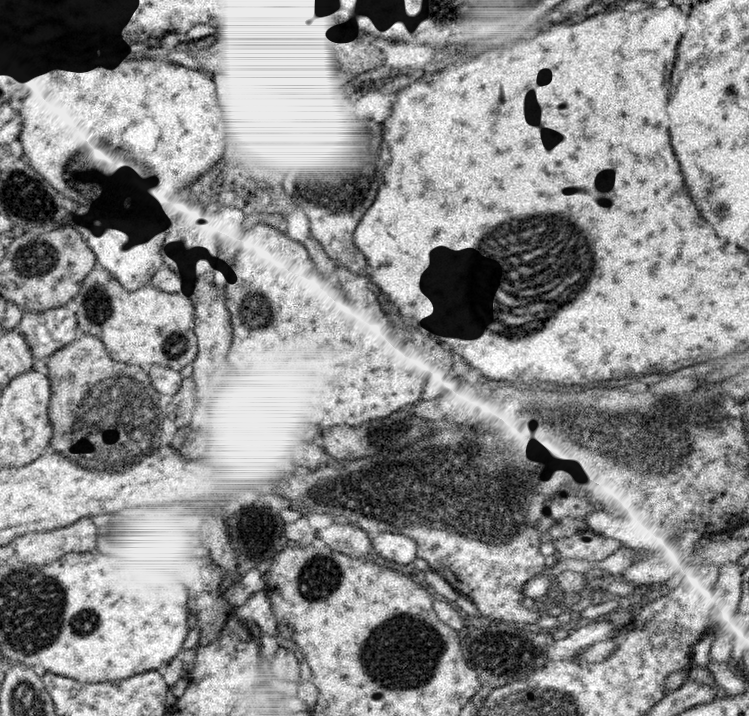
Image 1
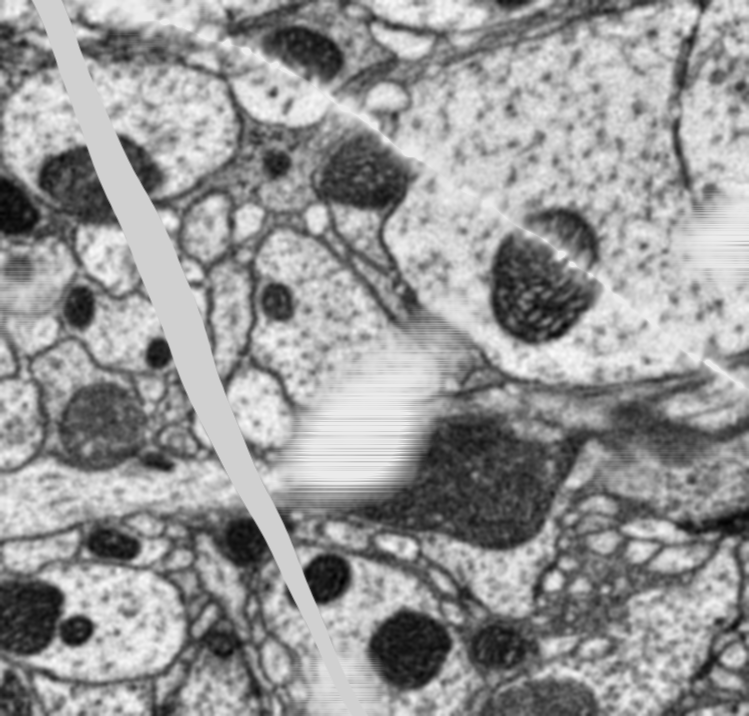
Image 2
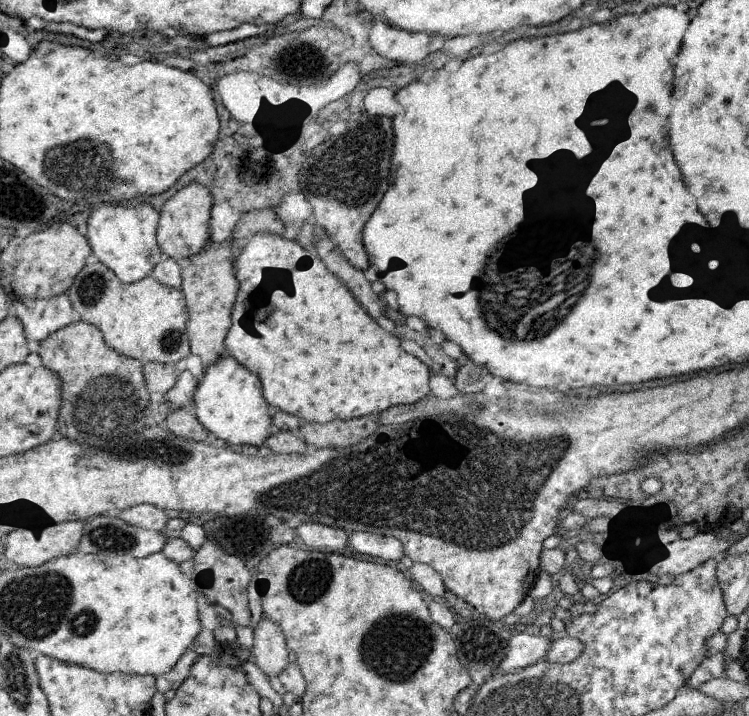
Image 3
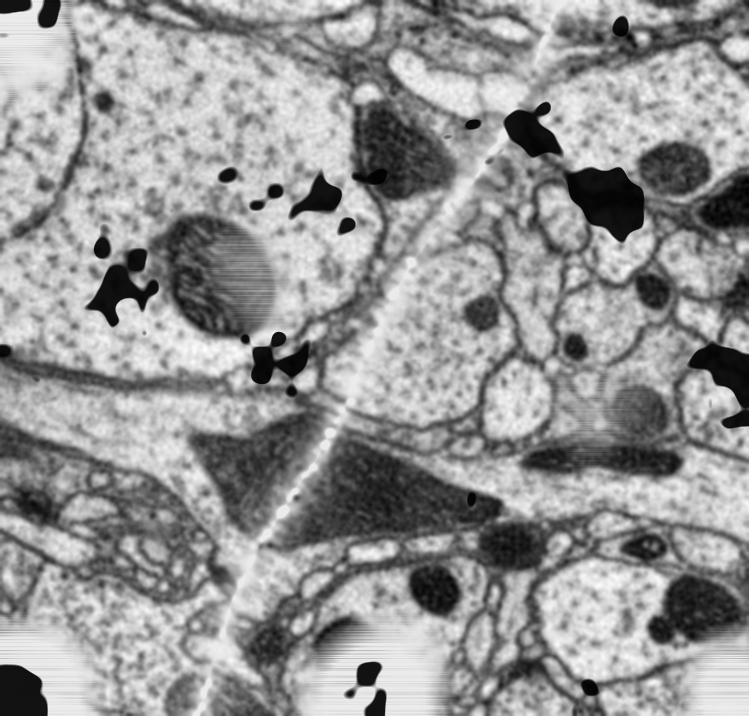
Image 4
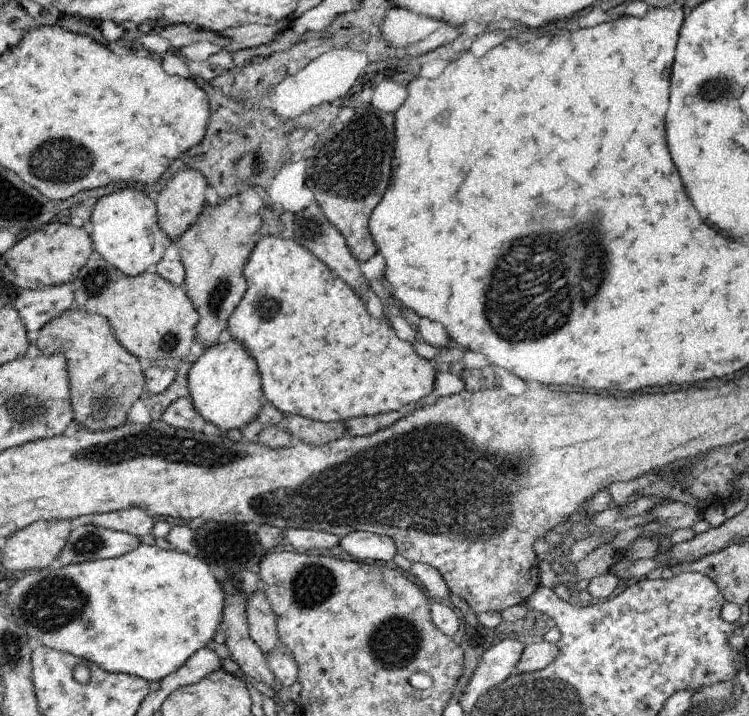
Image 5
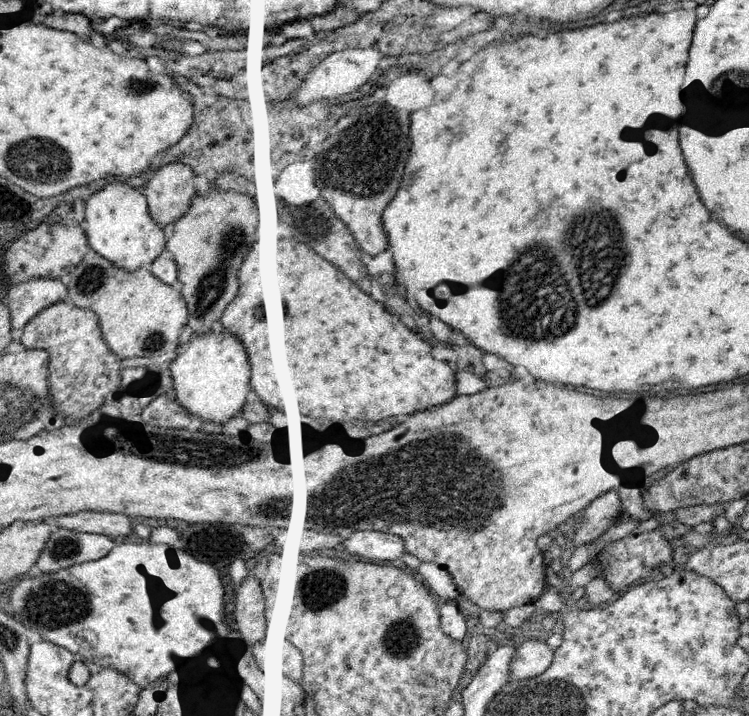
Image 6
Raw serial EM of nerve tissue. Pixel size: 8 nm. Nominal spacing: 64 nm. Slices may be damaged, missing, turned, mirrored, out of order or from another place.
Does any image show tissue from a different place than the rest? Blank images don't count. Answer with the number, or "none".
none

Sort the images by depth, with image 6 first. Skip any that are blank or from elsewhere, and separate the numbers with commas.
6, 5, 4, 3, 2, 1

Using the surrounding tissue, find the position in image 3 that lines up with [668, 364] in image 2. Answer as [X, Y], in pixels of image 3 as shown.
[656, 364]

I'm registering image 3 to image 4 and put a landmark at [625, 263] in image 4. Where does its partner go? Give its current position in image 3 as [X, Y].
[120, 257]

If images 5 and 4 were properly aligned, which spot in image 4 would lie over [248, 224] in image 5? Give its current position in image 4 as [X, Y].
[497, 230]

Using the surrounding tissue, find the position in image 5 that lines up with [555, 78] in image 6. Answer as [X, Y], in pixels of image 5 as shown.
[536, 78]

